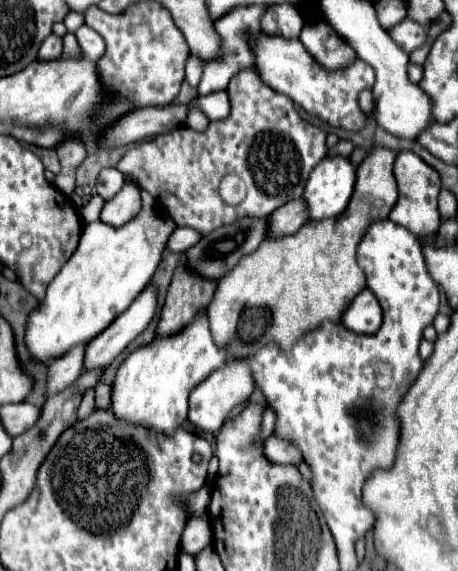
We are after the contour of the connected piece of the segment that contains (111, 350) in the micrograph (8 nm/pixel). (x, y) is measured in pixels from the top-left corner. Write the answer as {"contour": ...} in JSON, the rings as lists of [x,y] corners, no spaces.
{"contour":[[[148,284],[102,334],[90,340],[86,348],[86,366],[90,370],[94,366],[108,366],[134,338],[138,338],[148,324],[152,322],[158,306],[158,288]]]}

